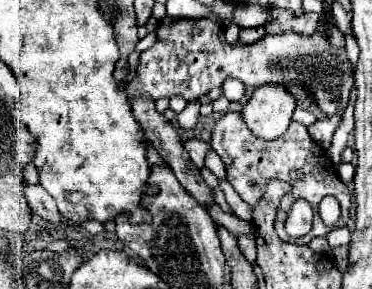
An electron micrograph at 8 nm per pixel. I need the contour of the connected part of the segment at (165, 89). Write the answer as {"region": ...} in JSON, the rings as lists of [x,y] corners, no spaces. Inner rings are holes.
{"region":[[[176,18],[174,24],[172,24],[170,28],[158,26],[158,40],[156,40],[156,44],[154,44],[152,48],[140,52],[140,62],[138,62],[136,78],[126,86],[126,90],[128,90],[128,96],[134,96],[134,94],[148,94],[148,96],[154,98],[154,100],[158,100],[158,98],[172,98],[172,96],[182,96],[184,100],[198,100],[198,98],[204,96],[212,86],[216,86],[216,84],[214,84],[214,78],[220,78],[220,76],[216,76],[216,74],[220,72],[220,68],[222,68],[222,80],[226,80],[226,78],[238,78],[238,80],[244,82],[244,86],[254,86],[254,88],[264,86],[264,84],[302,84],[302,86],[306,86],[306,88],[312,90],[312,94],[314,94],[318,106],[322,108],[322,112],[326,112],[326,114],[330,114],[330,116],[332,116],[332,114],[342,114],[342,112],[344,112],[344,108],[346,108],[346,104],[348,104],[348,96],[350,96],[352,84],[354,84],[352,66],[350,66],[350,62],[348,62],[348,58],[346,58],[346,52],[340,52],[340,54],[338,54],[338,52],[326,42],[322,22],[318,24],[318,30],[316,30],[312,36],[302,36],[302,34],[296,34],[296,32],[282,32],[282,34],[276,34],[276,36],[266,36],[266,38],[262,38],[262,40],[256,42],[256,44],[240,44],[240,42],[238,42],[238,44],[232,46],[232,44],[228,44],[228,42],[224,40],[224,26],[222,26],[222,24],[212,22],[212,20],[188,20],[188,18]]]}

